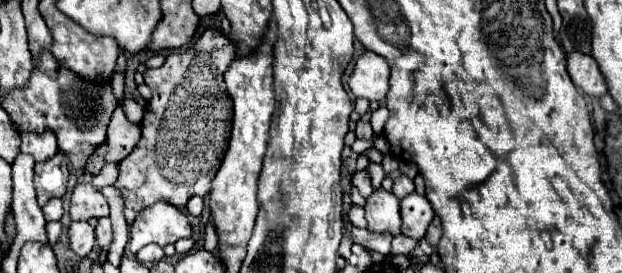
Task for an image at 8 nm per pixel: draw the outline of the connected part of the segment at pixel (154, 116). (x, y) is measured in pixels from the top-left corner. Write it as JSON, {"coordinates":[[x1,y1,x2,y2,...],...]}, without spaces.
{"coordinates":[[216,27,204,29,200,39,190,49,180,49,178,53,168,55,166,63,158,69,148,69,144,73,146,85,152,89,152,99,146,105,142,127,142,139,134,147,134,151,120,161,118,181,114,183,124,197,126,221,132,223,134,217,158,203,170,203,178,209,184,209,192,195,206,197,210,193,210,183,220,169,222,157,228,149,230,127,232,127,232,99,224,85,224,71,228,69,230,61,234,59,234,43,228,35,224,35]]}

